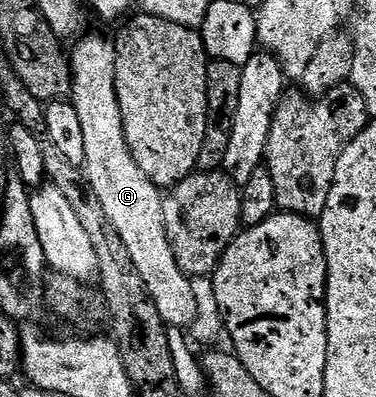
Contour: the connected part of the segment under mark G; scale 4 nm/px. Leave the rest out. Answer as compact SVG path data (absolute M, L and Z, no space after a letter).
M83 36L70 48L70 102L74 110L78 110L86 146L82 165L84 177L94 194L98 194L98 202L102 202L102 210L106 212L110 226L118 230L118 238L122 238L122 246L126 246L126 254L130 254L130 262L134 264L138 278L142 278L148 297L154 302L165 325L188 330L195 318L191 279L178 266L174 250L166 238L161 189L134 162L126 142L116 93L116 44L104 36Z

